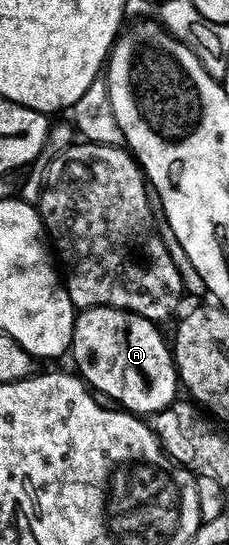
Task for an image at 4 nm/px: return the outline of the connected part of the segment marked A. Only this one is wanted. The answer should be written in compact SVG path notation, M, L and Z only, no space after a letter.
M98 305L92 309L81 309L75 315L69 357L75 360L74 368L78 376L82 377L96 394L104 398L112 397L115 400L112 402L126 412L136 415L156 415L174 404L177 400L175 392L180 392L181 389L172 346L168 338L166 341L159 334L159 329L160 326L156 322L124 309L114 309L104 305Z

